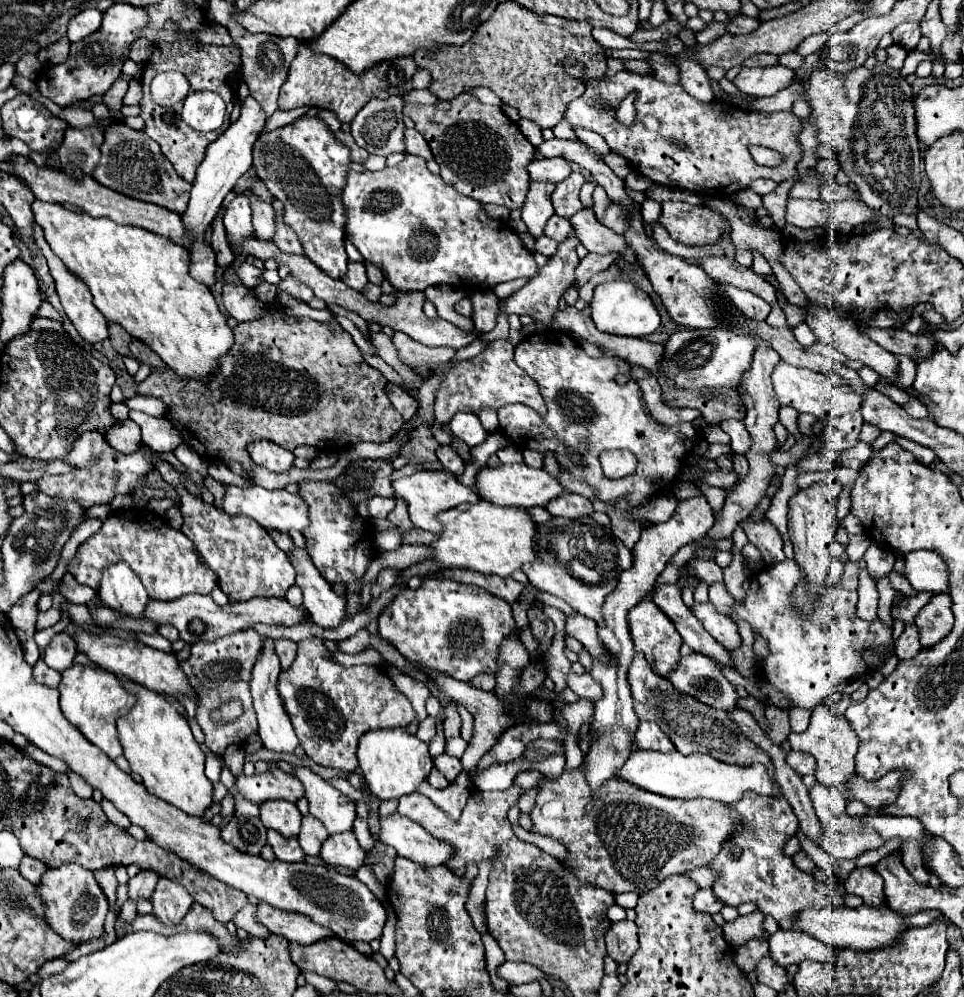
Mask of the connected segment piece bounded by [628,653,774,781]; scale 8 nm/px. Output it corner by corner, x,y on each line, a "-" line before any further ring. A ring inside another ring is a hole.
644,653
634,655
634,661
628,669
628,683
632,689
632,697
636,701
638,719
656,721
680,753
684,753
684,755
708,753
722,763
740,765
740,767
750,767
750,765
762,763
762,765
766,765
770,779
774,781
774,765
772,765
772,759
768,757
768,753
764,753
764,749
760,749
756,743
748,741
740,733
740,729
736,729
736,725
732,725
732,721
728,721
728,715
724,711
712,709
712,707
688,697
686,693
680,693
678,689
674,689
674,685
666,677
656,675
652,671
652,667
648,665
648,661
644,659

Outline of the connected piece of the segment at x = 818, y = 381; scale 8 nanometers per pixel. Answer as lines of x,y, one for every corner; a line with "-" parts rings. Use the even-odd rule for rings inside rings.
780,361
772,373
772,385
774,385
774,395
780,405
790,405
798,413
810,413
818,419
828,419
828,417
836,417
836,415
844,415
844,413
852,413
852,411
860,409
858,407
860,395
854,393
846,385
846,381
840,379
838,375
816,373
816,371
792,367
792,365

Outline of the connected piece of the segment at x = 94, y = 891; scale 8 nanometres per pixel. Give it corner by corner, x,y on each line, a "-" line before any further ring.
60,865
56,869
48,869
42,885
38,885
44,903
48,905
48,925
62,935
64,939
72,939
84,943
88,939
98,939
104,931
104,917
108,913
108,899
100,889
92,871
82,865

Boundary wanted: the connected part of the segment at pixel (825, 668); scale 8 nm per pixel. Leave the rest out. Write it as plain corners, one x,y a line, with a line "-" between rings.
786,559
760,571
760,581
752,581
744,601
734,601
730,617
750,621
754,635
766,639
770,655
766,655
762,667
763,680
784,693
792,705
812,709
840,683
874,669
878,653
882,649
892,649
888,643
892,627
880,621
868,623
856,615
858,565
854,563
844,565
844,575
838,585
826,585
818,609
809,611
809,615
802,611
801,616
795,616
796,609
790,603
796,581
800,581
800,567
794,559

